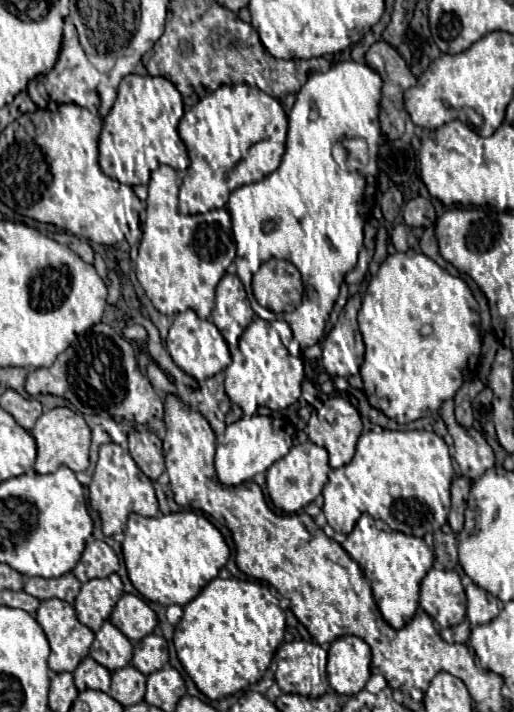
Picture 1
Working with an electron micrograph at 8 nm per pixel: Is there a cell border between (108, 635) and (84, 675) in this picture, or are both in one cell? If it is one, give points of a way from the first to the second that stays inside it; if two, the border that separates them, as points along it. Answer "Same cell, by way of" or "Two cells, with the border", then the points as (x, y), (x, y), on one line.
Two cells, with the border (89, 655), (112, 673)

